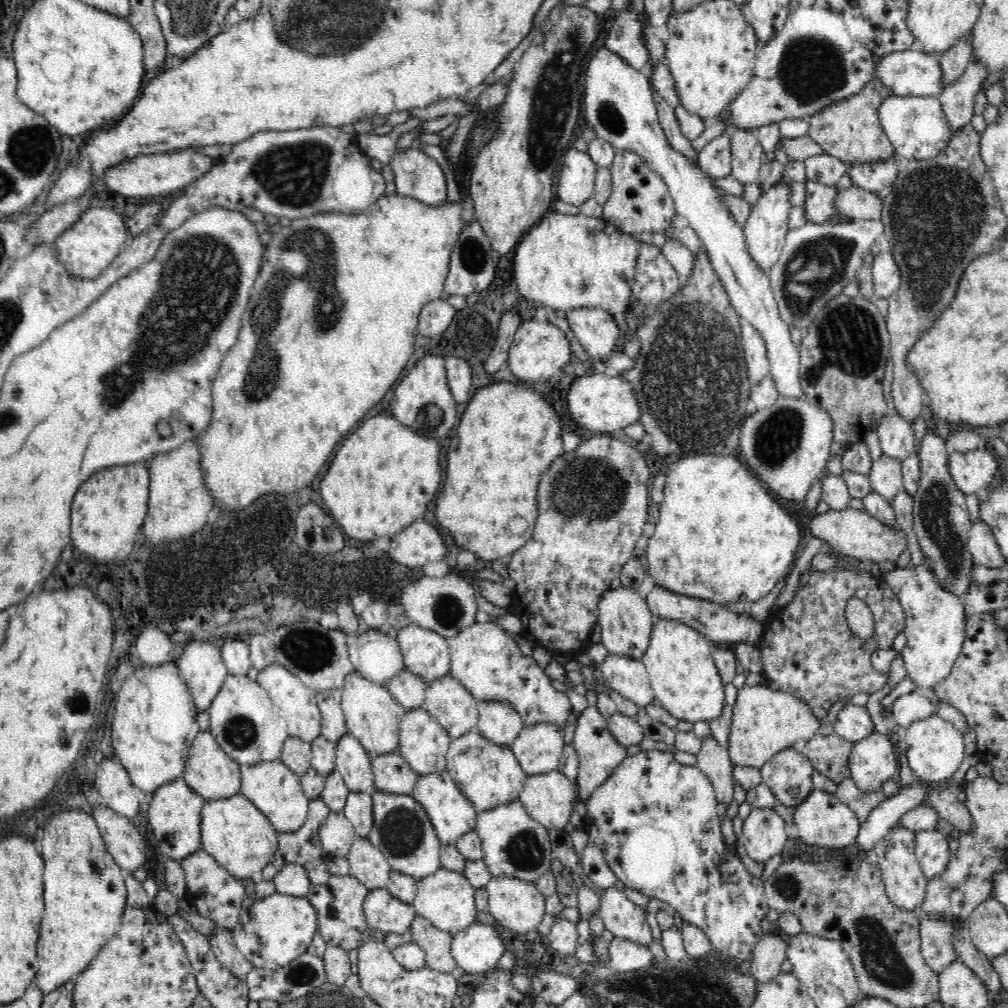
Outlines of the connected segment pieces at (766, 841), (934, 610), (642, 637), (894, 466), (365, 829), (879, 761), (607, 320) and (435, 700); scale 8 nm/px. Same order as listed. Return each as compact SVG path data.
M752 808L742 830L742 842L748 857L765 864L773 856L781 855L789 839L786 826L773 808Z
M924 563L901 569L888 566L881 577L896 593L905 611L904 634L907 643L899 654L903 658L907 675L922 692L934 688L950 674L966 638L962 600L958 595L944 589L934 577L934 571Z
M619 587L608 589L599 600L597 606L598 624L602 627L601 643L606 646L610 654L640 659L646 652L654 628L654 616L648 608L647 602L633 589Z
M885 455L878 458L873 462L869 483L874 491L891 502L900 491L905 490L901 462Z
M350 792L343 816L352 824L358 838L367 838L374 824L374 804L370 793Z
M878 731L853 744L848 756L850 777L858 789L870 794L898 772L896 739Z
M580 308L568 310L566 319L585 352L595 362L605 362L621 336L614 316L601 308Z
M448 674L427 683L423 708L455 739L476 729L477 703L470 691Z

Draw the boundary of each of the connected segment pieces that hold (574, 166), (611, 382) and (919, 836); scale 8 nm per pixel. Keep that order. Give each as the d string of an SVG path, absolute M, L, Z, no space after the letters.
M575 148L568 149L562 155L560 164L557 199L579 207L594 194L598 166L587 152Z
M590 373L578 377L569 388L566 408L580 426L588 428L586 432L590 434L609 434L614 430L622 430L639 420L641 413L641 407L628 379L622 375L612 377L604 373Z
M926 830L917 832L915 837L915 858L927 881L942 875L949 866L950 850L948 841L940 832Z

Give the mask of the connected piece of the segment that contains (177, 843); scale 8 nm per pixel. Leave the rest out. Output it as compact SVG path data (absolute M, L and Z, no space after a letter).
M183 775L164 783L153 792L152 803L148 808L148 820L158 844L167 858L181 861L202 847L201 808L206 803L204 797L190 789Z

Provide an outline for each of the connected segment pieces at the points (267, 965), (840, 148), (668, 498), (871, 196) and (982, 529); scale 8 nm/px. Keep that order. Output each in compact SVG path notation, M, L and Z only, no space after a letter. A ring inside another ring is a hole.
M274 893L259 901L254 901L248 910L242 910L238 924L230 931L238 951L248 959L248 962L253 967L276 970L276 968L282 968L282 966L286 966L286 964L294 961L298 956L307 953L307 949L310 947L317 930L318 911L308 901L308 897L295 897Z
M874 78L858 94L832 102L830 106L824 106L824 110L812 114L807 134L820 145L824 154L839 158L843 163L854 165L862 162L884 162L884 158L892 158L895 152L890 139L882 130L878 108L888 96L893 95L888 87Z
M720 442L713 446L702 448L698 452L683 453L682 458L672 458L670 461L670 470L666 472L666 490L664 489L663 500L659 507L659 518L655 524L655 529L652 534L643 540L647 560L646 574L654 578L656 585L670 590L676 594L686 595L688 597L702 599L706 601L716 602L721 605L726 605L728 602L744 602L747 605L764 598L780 580L784 579L793 566L798 548L800 548L800 540L802 540L802 528L800 522L790 514L786 507L781 506L777 500L774 500L774 495L768 491L766 487L754 474L750 472L740 460L739 455L722 456L720 453L724 448Z
M855 184L838 191L834 199L834 206L839 214L845 214L852 218L874 219L881 218L883 200L876 192L868 192Z
M983 521L972 523L968 531L968 551L972 553L973 565L996 568L1006 565L1006 558L1000 552L992 530Z

